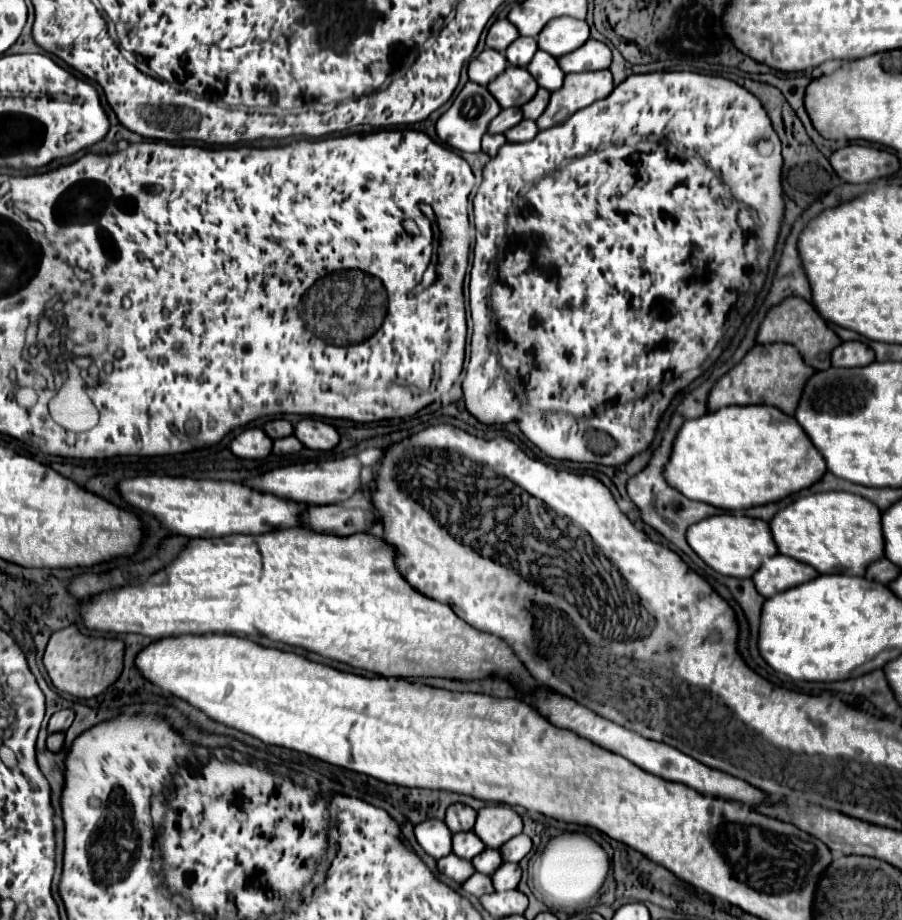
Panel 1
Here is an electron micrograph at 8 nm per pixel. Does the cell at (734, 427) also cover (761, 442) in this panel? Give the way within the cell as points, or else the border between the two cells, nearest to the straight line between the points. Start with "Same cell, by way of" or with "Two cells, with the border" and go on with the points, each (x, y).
Same cell, by way of (745, 427), (756, 436)

